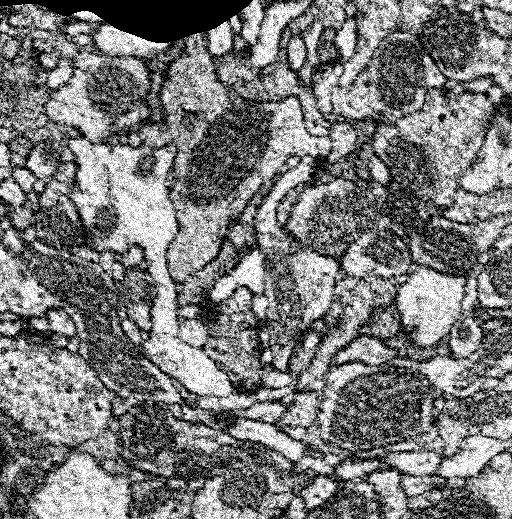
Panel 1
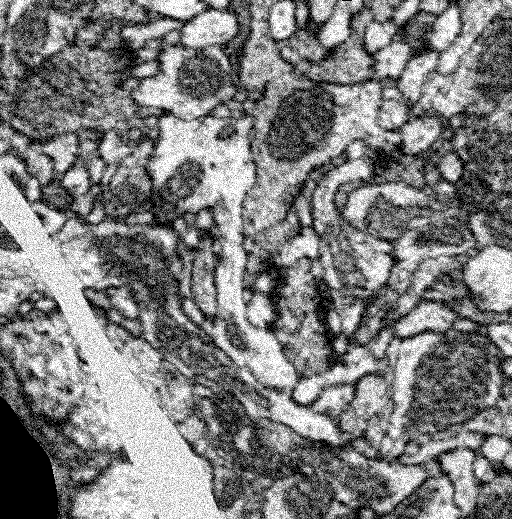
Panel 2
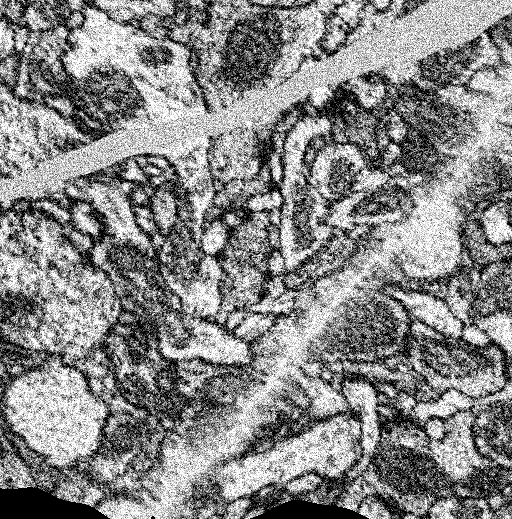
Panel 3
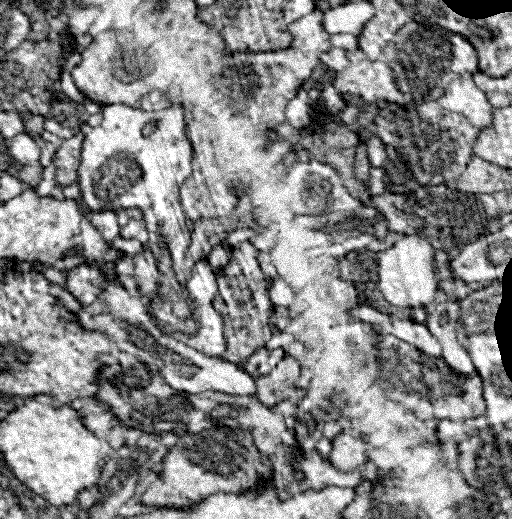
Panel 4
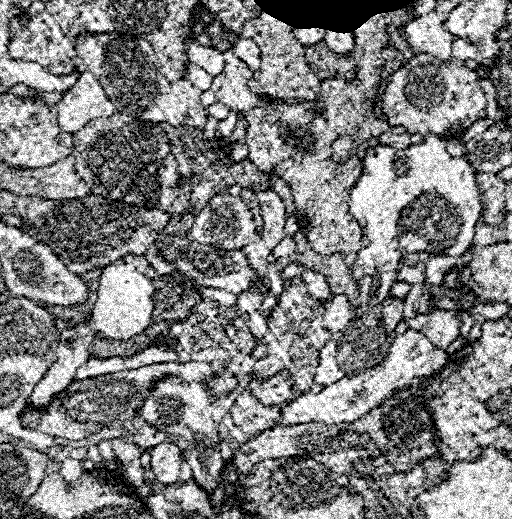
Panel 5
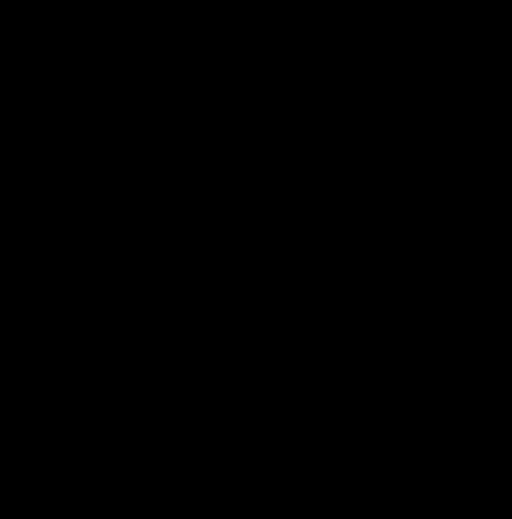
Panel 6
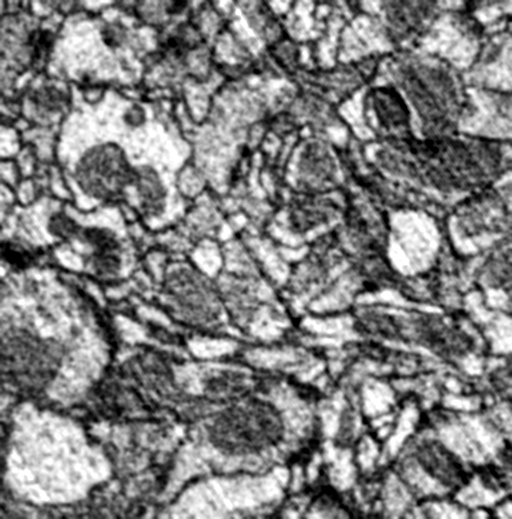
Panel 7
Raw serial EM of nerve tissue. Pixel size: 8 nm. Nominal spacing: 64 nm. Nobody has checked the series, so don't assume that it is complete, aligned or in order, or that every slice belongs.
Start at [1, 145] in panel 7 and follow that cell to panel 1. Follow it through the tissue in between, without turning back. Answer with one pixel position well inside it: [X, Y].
[11, 191]

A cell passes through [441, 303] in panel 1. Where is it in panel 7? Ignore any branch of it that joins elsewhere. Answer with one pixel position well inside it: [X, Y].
[414, 241]

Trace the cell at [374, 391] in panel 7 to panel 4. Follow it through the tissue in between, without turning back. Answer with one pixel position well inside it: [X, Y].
[348, 453]

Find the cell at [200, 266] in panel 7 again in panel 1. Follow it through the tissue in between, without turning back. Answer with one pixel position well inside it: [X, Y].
[193, 332]

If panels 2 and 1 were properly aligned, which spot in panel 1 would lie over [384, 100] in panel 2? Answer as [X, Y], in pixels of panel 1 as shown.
[305, 112]

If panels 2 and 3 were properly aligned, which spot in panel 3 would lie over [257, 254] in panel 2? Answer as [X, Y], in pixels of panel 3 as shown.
[226, 195]

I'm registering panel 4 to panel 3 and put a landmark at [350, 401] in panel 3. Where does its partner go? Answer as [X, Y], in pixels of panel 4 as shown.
[344, 467]

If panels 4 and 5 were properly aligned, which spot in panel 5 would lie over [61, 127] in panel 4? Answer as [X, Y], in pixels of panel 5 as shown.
[495, 159]

